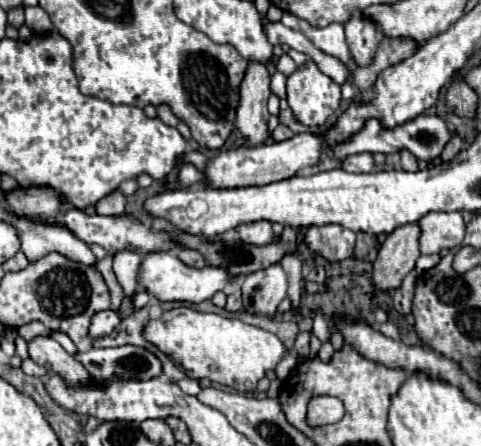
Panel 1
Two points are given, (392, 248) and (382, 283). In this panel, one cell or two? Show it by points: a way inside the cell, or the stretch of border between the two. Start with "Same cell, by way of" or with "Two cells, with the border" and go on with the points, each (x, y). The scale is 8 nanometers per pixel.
Same cell, by way of (389, 266)

